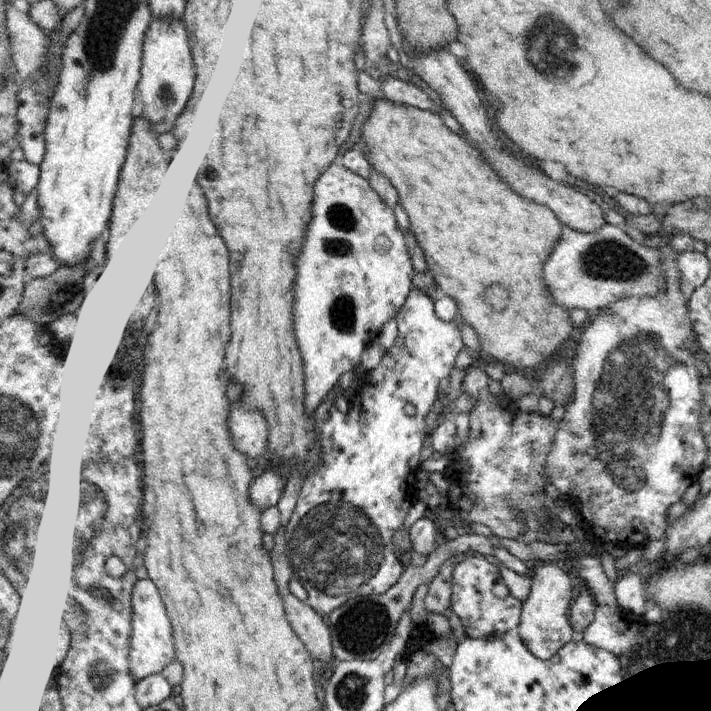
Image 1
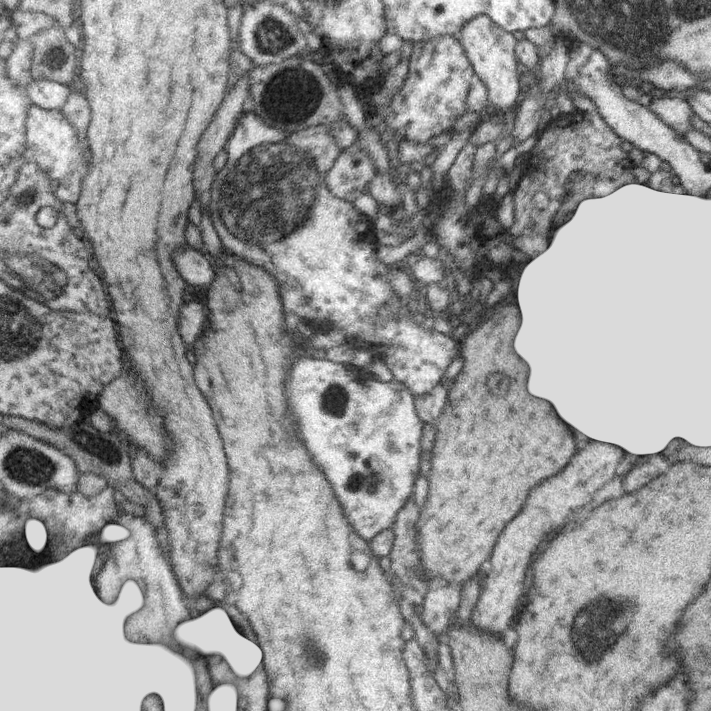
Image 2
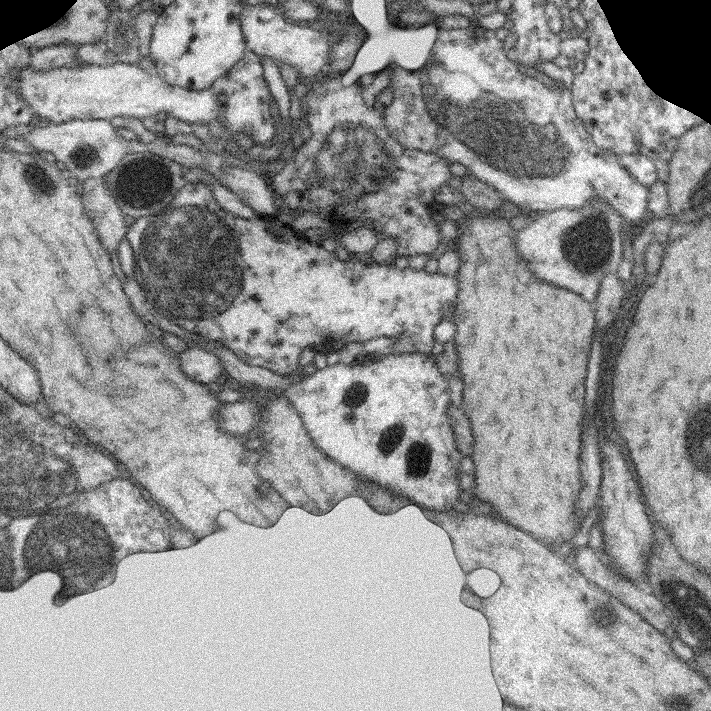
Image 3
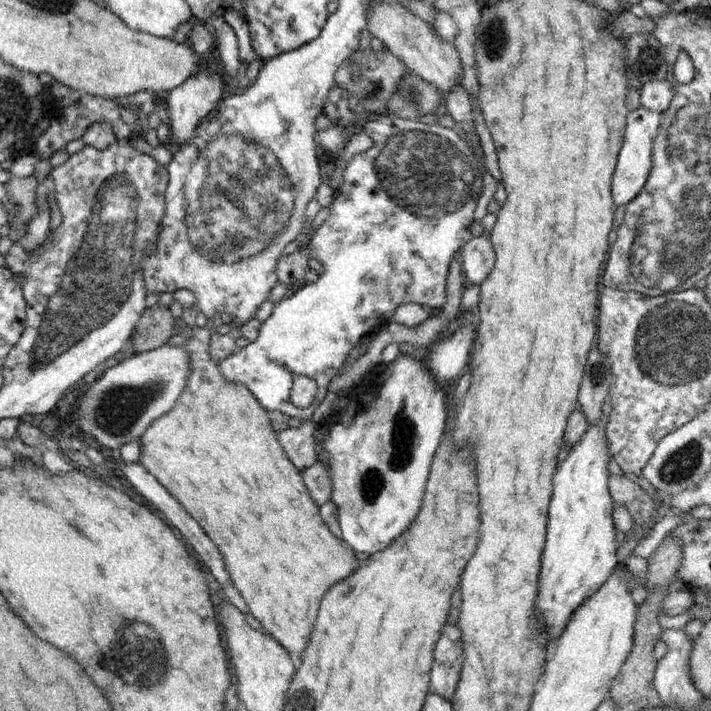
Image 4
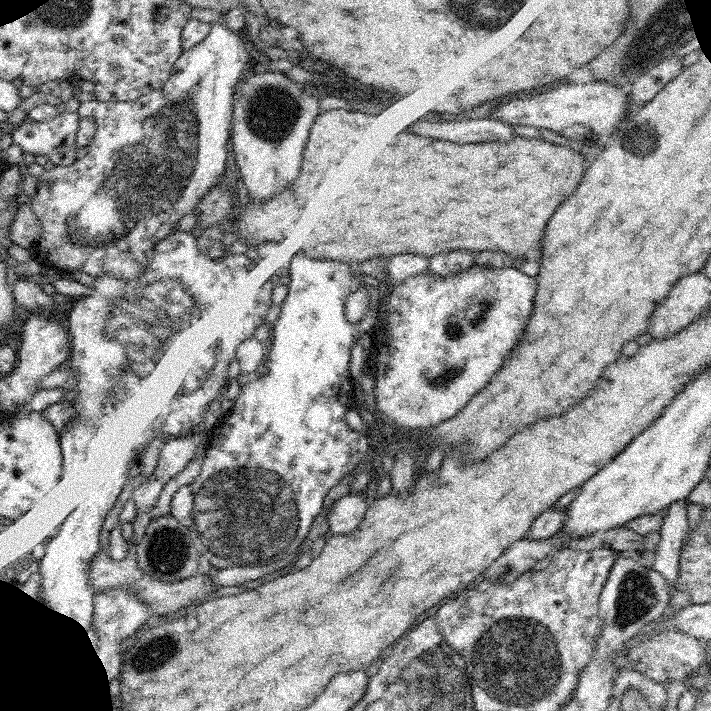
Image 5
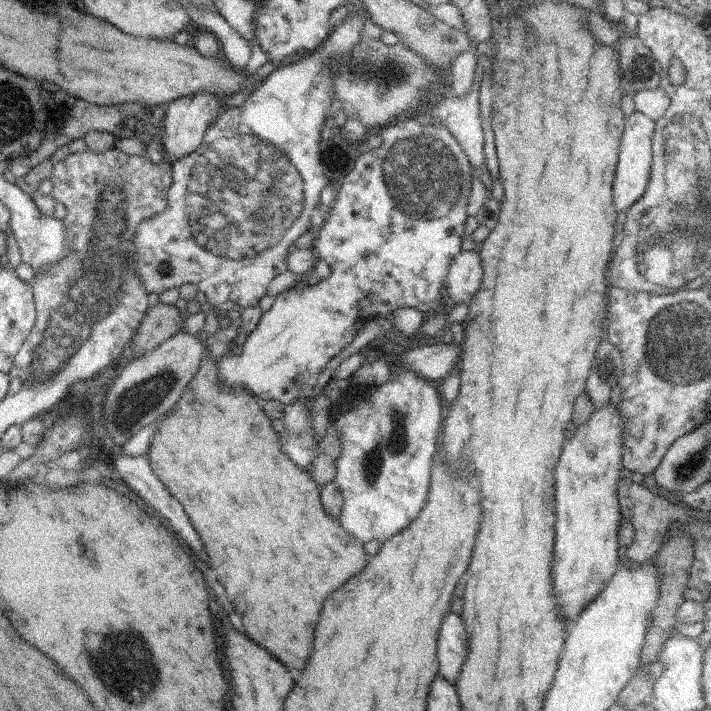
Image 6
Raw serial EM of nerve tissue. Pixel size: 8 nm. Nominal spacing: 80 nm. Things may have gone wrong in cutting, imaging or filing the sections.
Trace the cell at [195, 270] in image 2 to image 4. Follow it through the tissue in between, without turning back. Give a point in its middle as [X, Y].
[477, 257]

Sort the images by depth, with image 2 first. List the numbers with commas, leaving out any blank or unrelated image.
2, 1, 3, 5, 4, 6

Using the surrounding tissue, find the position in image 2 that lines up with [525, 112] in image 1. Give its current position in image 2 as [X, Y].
[556, 577]

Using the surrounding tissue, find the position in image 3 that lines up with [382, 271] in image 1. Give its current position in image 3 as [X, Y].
[413, 384]

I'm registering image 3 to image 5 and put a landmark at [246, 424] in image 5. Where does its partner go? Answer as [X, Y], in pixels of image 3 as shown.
[285, 253]

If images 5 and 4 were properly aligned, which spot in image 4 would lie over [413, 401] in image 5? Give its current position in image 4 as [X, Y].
[413, 389]

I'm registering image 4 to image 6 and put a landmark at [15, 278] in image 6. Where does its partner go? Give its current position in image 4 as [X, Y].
[8, 284]

